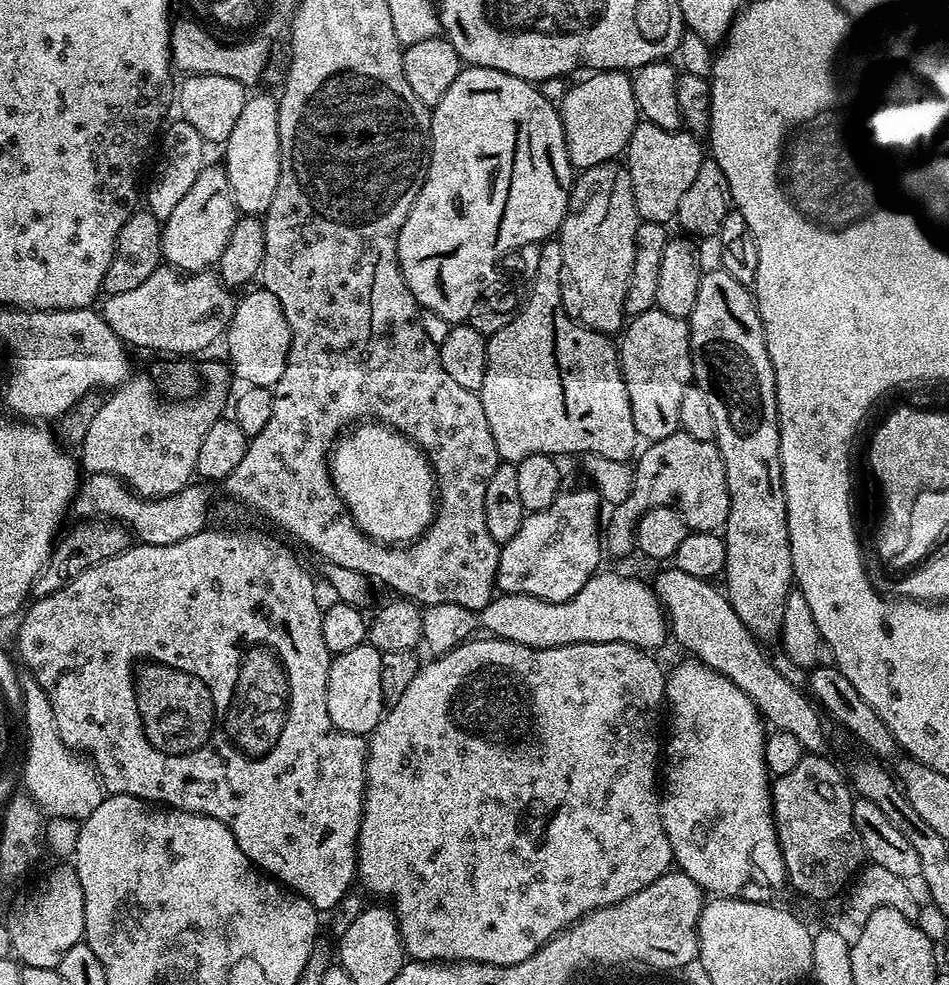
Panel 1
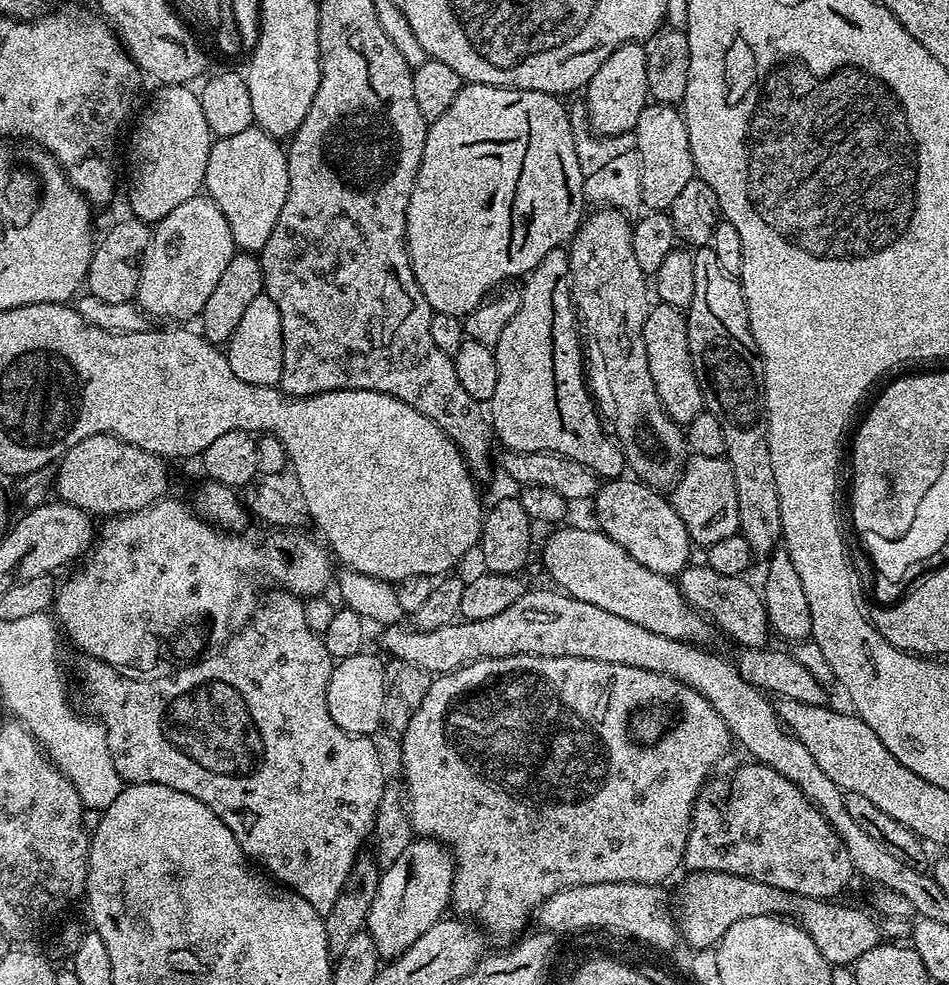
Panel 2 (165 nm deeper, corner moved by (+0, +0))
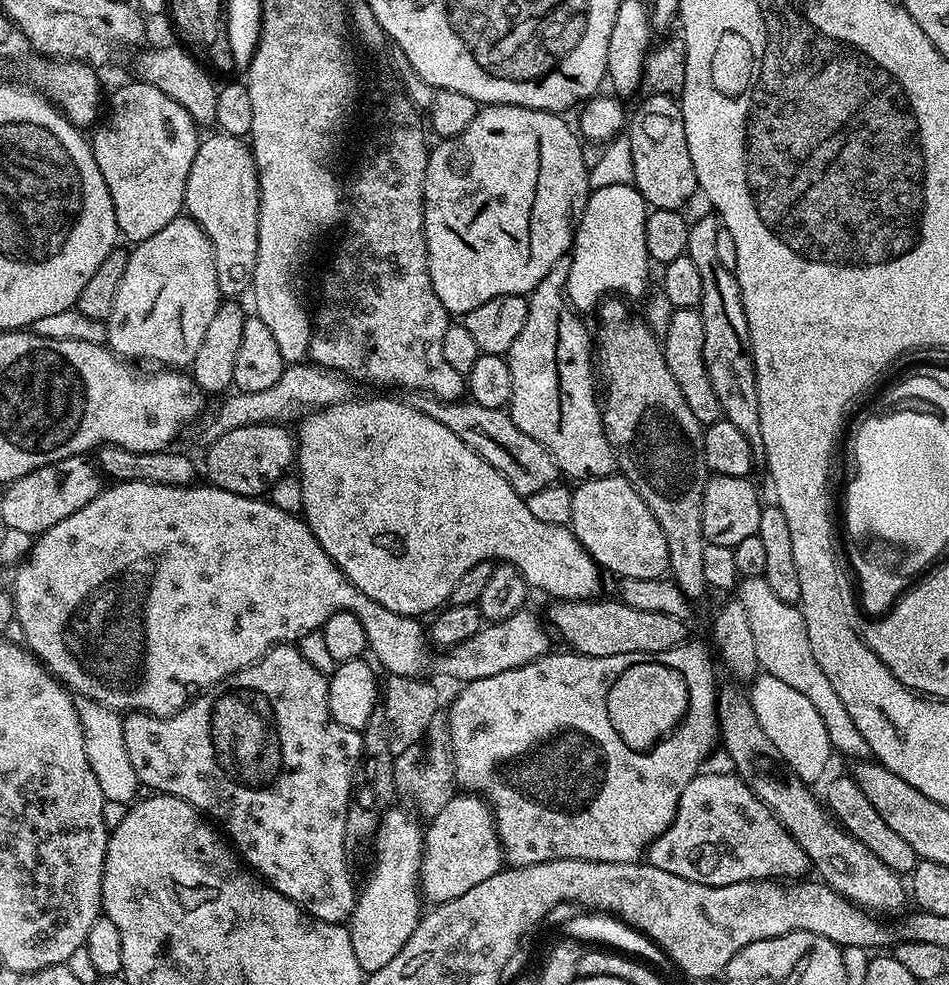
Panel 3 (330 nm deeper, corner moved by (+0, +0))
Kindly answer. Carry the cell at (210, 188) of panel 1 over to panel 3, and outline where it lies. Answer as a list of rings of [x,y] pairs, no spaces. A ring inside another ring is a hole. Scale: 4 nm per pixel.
[[[178,215],[174,222],[170,222],[170,226],[158,230],[154,238],[146,238],[128,252],[126,274],[122,274],[122,283],[118,285],[118,294],[114,298],[114,310],[106,322],[107,347],[129,362],[149,360],[152,363],[149,365],[163,366],[168,370],[187,369],[194,362],[202,346],[202,338],[206,338],[206,330],[221,303],[210,238],[200,225],[192,221],[191,216]]]

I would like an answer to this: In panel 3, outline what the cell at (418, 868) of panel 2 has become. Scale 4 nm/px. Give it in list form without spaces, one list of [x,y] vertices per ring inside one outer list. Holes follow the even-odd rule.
[[[456,794],[424,828],[424,861],[420,867],[423,899],[437,905],[462,898],[478,882],[494,878],[505,860],[491,804],[480,794]]]

